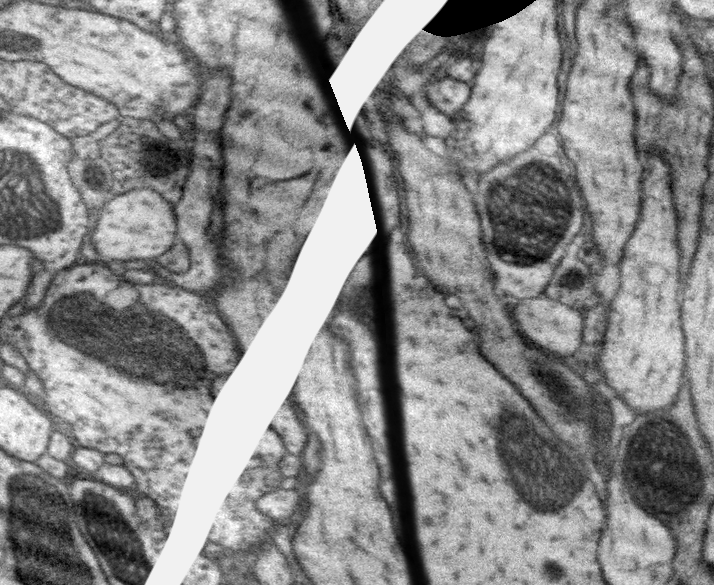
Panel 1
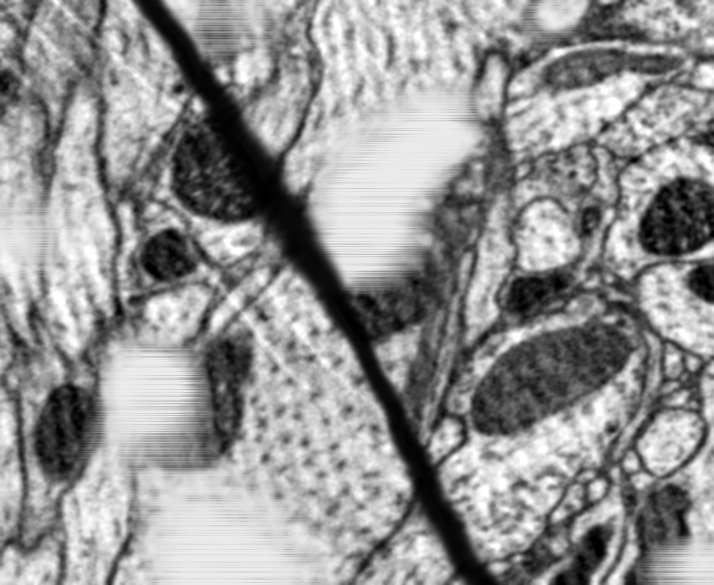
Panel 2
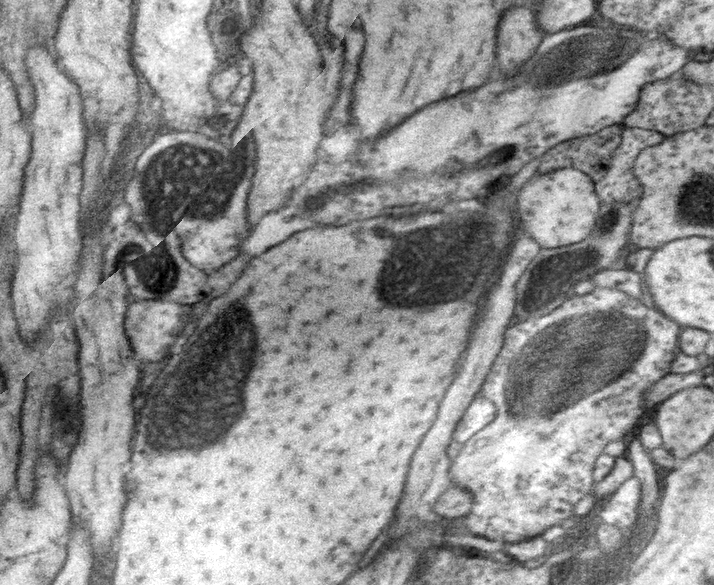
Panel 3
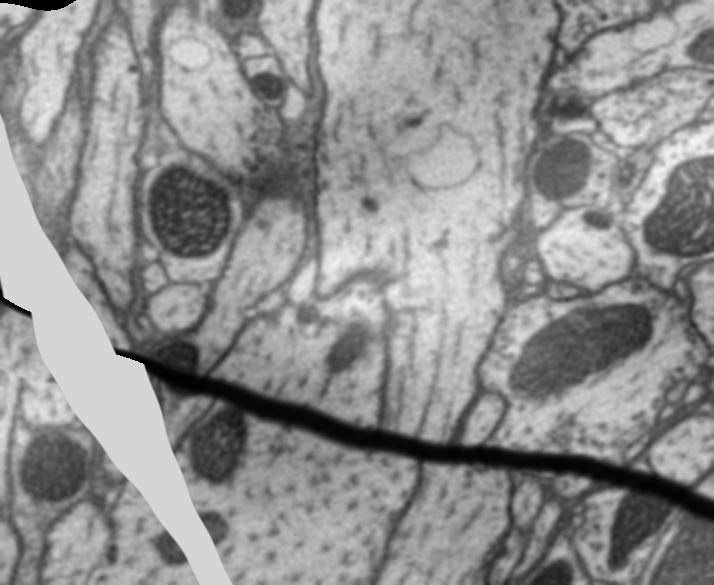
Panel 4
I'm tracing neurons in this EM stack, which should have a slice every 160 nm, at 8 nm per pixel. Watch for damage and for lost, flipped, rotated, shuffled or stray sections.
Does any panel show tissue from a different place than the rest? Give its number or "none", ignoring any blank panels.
none

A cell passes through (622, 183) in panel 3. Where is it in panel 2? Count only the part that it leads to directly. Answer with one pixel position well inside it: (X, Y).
(606, 188)

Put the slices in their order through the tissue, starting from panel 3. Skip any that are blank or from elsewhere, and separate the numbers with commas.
3, 2, 1, 4

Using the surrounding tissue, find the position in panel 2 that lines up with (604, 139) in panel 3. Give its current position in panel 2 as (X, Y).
(578, 159)

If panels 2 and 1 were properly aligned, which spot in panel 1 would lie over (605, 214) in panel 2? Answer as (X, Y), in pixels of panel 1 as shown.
(89, 191)

